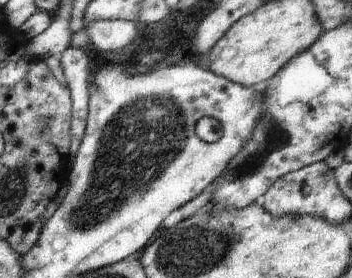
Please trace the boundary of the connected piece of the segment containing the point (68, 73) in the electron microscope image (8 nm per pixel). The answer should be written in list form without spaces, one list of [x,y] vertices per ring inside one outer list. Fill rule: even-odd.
[[[67,47],[61,53],[61,68],[67,80],[72,98],[72,117],[70,120],[70,156],[77,154],[81,144],[88,117],[88,100],[93,91],[91,64],[87,54],[78,47]]]

